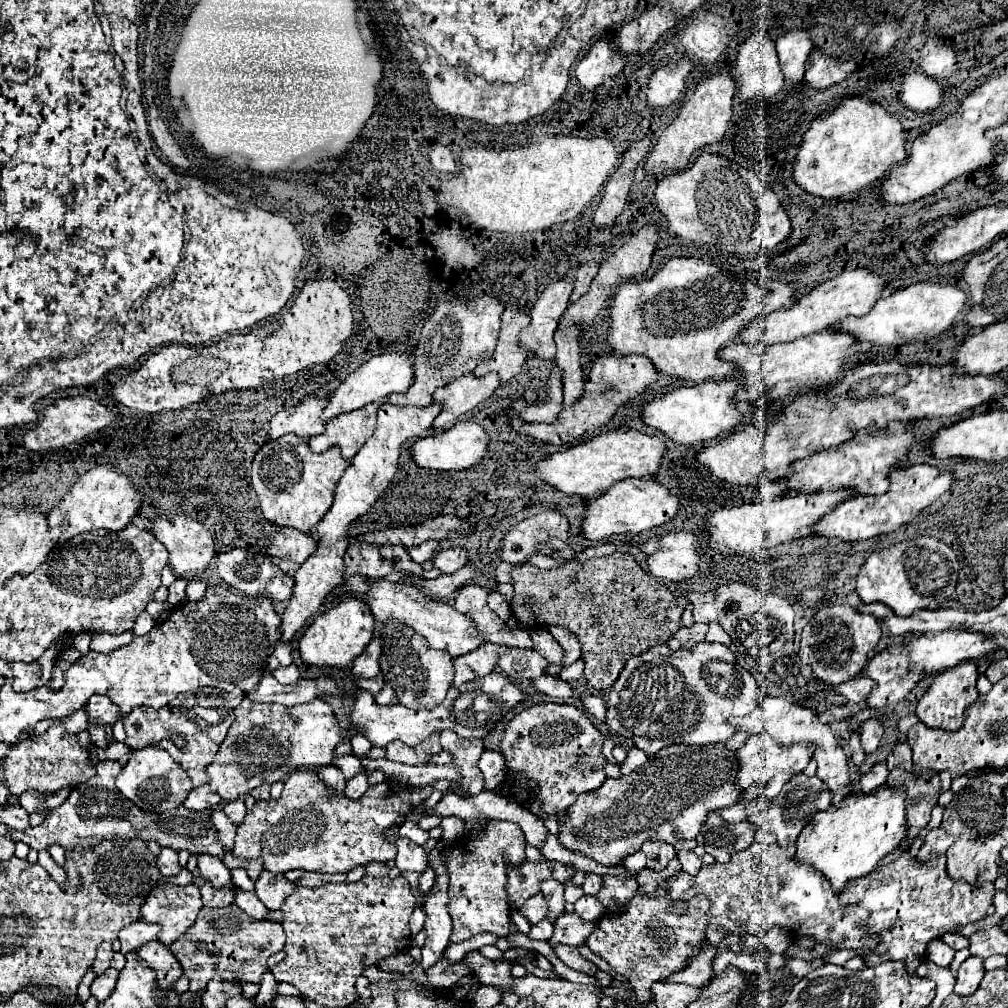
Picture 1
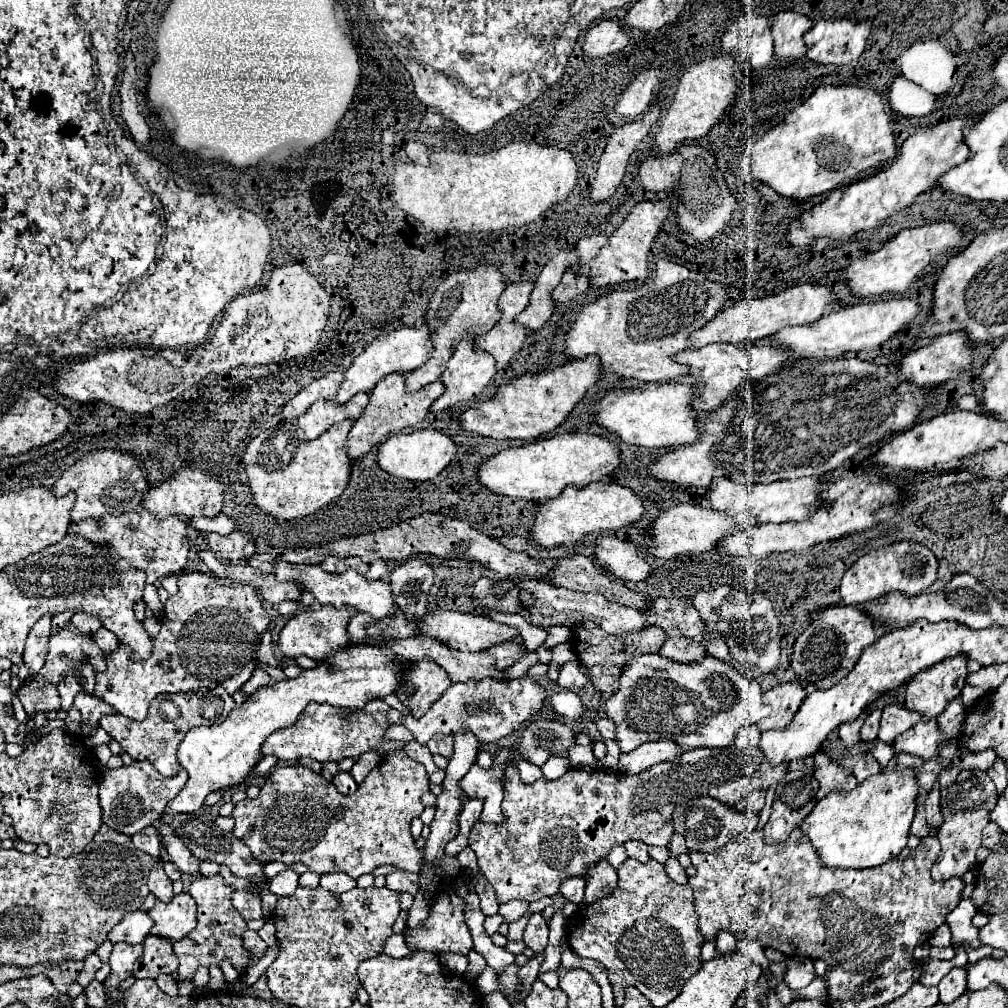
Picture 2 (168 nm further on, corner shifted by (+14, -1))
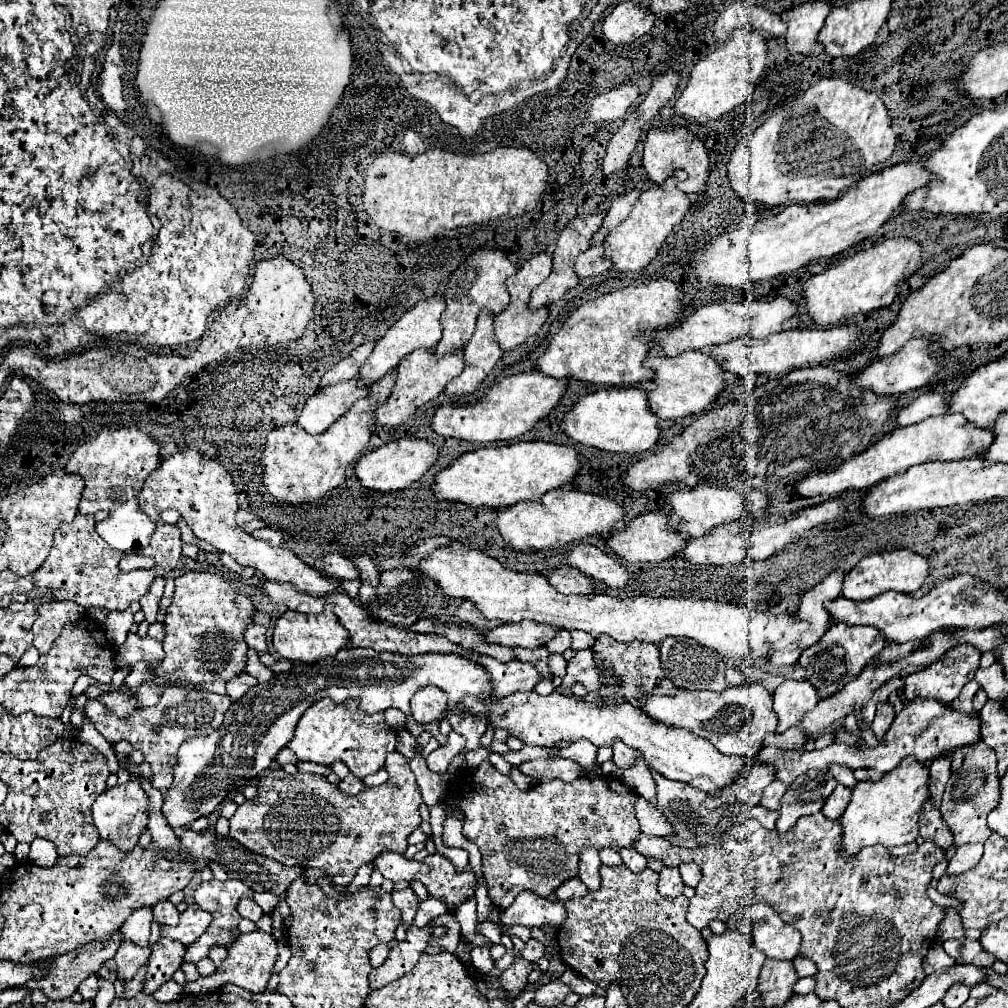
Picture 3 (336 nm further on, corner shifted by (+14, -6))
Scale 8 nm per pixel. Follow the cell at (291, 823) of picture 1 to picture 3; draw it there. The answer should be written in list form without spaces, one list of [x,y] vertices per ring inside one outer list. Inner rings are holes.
[[[397,751],[388,753],[385,771],[389,773],[385,785],[365,787],[361,793],[347,797],[321,775],[289,775],[283,769],[275,769],[273,775],[259,781],[259,795],[237,807],[229,819],[229,835],[253,853],[291,867],[323,869],[335,877],[335,885],[347,887],[355,879],[357,869],[373,863],[381,853],[405,853],[409,833],[421,825],[419,805],[423,799],[407,757]]]

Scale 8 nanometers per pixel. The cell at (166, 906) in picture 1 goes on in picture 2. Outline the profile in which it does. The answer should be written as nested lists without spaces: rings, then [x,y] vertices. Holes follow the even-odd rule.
[[[179,894],[171,904],[157,902],[153,910],[149,910],[153,918],[153,934],[169,938],[171,942],[181,940],[197,926],[197,908],[189,894]]]

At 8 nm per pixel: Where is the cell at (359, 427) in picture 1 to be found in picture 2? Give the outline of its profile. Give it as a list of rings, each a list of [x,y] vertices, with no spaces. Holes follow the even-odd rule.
[[[360,392],[345,404],[339,404],[335,400],[317,400],[307,412],[299,416],[299,426],[305,430],[307,440],[313,440],[321,436],[327,428],[331,428],[335,422],[341,422],[345,418],[357,418],[367,406],[369,394]]]

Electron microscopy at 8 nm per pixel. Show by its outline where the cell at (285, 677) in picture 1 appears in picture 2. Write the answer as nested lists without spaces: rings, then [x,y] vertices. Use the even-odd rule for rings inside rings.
[[[257,668],[257,670],[253,672],[253,676],[245,682],[245,686],[241,688],[241,692],[243,692],[243,694],[251,694],[251,692],[255,692],[257,688],[261,688],[261,686],[265,686],[265,684],[269,684],[269,682],[271,682],[269,674],[267,674],[265,670]]]

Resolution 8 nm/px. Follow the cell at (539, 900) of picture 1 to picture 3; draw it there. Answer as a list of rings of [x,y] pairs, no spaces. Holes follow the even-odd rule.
[[[523,891],[515,897],[513,905],[499,915],[501,925],[525,925],[529,929],[553,925],[559,927],[565,921],[565,905],[561,901],[549,901],[537,893]]]

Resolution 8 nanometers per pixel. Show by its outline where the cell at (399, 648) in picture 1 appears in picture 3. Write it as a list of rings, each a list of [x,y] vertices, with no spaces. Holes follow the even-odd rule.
[[[427,685],[419,689],[411,699],[413,719],[423,725],[431,721],[441,721],[445,709],[447,709],[447,695],[435,685]]]

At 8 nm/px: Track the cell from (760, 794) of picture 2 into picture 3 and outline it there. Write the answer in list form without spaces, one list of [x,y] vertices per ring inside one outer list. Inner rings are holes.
[[[773,781],[765,787],[763,795],[761,795],[761,801],[759,805],[765,807],[765,809],[771,809],[771,811],[777,811],[779,809],[779,799],[781,795],[787,791],[787,785],[781,783],[781,781]]]

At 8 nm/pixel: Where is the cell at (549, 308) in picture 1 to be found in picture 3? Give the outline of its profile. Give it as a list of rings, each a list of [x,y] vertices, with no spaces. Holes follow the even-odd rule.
[[[599,213],[599,215],[583,215],[583,217],[577,217],[577,219],[573,219],[573,221],[559,233],[557,247],[555,247],[555,251],[553,251],[553,269],[551,269],[551,275],[549,275],[537,289],[533,289],[533,293],[531,293],[529,307],[531,307],[533,311],[537,311],[537,309],[541,309],[541,307],[553,305],[553,303],[559,301],[571,287],[575,287],[575,285],[579,283],[579,279],[577,279],[575,271],[573,271],[575,257],[591,247],[591,239],[593,239],[593,235],[597,233],[597,229],[601,227],[603,217],[605,217],[603,213]]]

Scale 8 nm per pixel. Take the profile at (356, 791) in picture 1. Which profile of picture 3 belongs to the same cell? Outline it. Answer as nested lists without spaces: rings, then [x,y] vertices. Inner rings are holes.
[[[349,773],[341,783],[339,783],[339,789],[345,793],[345,795],[357,795],[365,785],[361,783],[359,777],[355,777],[353,773]]]

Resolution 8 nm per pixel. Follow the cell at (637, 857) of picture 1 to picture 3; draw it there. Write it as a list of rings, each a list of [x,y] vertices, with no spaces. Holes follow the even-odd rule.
[[[601,849],[599,851],[599,857],[601,857],[601,863],[603,865],[609,865],[609,867],[615,867],[615,865],[621,863],[619,851],[613,851],[613,849]]]

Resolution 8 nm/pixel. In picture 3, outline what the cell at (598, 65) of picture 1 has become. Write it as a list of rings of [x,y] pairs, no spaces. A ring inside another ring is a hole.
[[[627,1],[619,3],[603,21],[603,37],[613,45],[627,45],[641,39],[653,27],[655,15]]]

